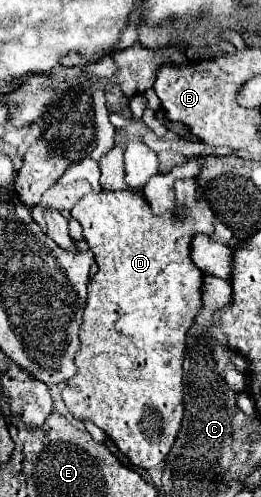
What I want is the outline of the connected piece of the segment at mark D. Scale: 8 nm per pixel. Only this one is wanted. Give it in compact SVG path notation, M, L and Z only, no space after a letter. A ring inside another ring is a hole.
M177 180L175 182L175 196L177 196L177 204L175 210L165 212L163 216L153 216L151 208L147 204L145 198L139 198L137 194L133 194L131 190L119 190L119 192L109 192L109 190L101 190L101 192L89 192L85 194L73 208L71 208L71 216L83 226L83 236L85 242L89 244L89 250L95 254L95 262L99 266L99 272L95 274L95 278L89 282L89 296L87 296L87 306L85 306L85 314L83 314L83 324L81 324L81 348L75 356L75 364L77 364L77 374L67 382L65 390L61 392L61 398L65 402L65 406L69 408L69 412L79 418L79 420L91 420L95 426L99 426L113 442L115 446L139 468L155 468L157 464L161 464L175 440L175 434L179 432L181 426L181 418L183 418L183 370L181 370L181 360L183 360L183 350L185 350L185 332L187 328L193 324L193 318L197 316L197 312L203 308L203 272L193 264L193 260L189 258L189 248L191 248L191 240L195 234L203 232L203 234L211 234L213 232L213 210L207 202L197 202L197 182L195 180ZM181 206L187 208L187 216L177 216Z

